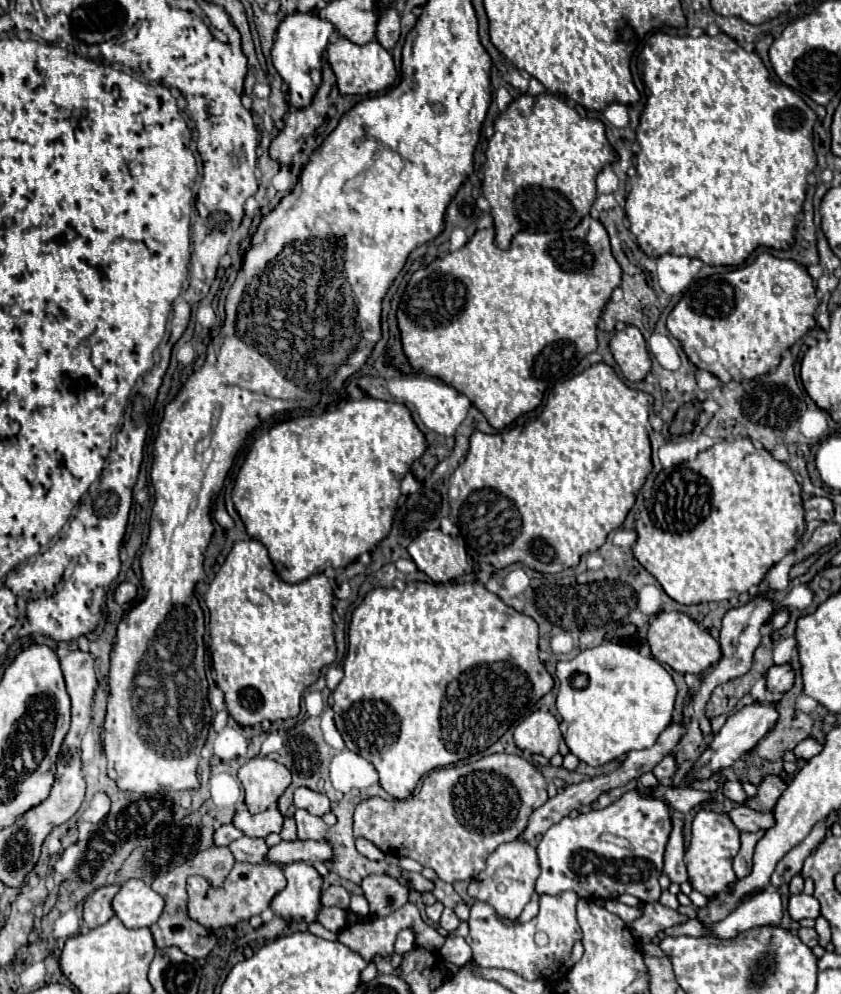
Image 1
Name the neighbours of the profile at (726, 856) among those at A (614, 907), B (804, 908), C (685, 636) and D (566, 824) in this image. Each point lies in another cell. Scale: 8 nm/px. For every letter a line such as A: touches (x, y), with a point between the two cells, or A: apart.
A: apart
B: apart
C: apart
D: apart

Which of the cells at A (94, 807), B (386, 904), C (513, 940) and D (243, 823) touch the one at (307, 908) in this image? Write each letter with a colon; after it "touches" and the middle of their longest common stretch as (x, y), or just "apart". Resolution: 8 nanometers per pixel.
A: apart
B: apart
C: apart
D: apart

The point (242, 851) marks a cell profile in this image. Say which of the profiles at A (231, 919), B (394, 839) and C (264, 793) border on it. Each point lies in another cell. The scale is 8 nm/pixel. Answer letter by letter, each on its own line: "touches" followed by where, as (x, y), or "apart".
A: touches (251, 862)
B: apart
C: apart

